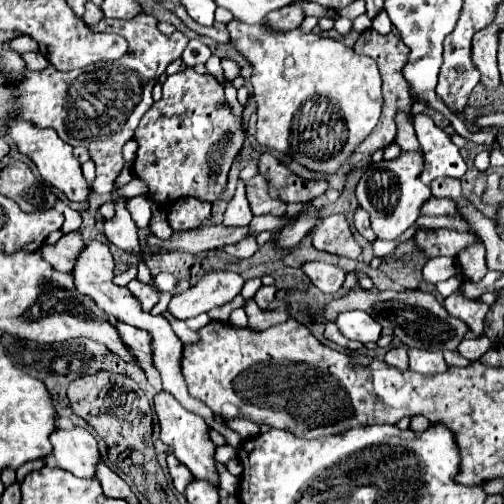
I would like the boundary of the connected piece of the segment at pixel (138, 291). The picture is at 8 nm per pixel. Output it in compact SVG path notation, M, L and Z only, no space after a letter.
M132 280L128 284L128 290L140 300L140 304L142 304L142 308L146 312L150 312L154 308L154 304L158 302L158 298L160 298L160 292L158 292L158 288L154 284L144 284L140 280Z

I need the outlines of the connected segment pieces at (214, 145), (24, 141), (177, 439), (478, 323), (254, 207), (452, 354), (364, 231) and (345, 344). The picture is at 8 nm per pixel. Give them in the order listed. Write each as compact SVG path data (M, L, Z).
M186 68L184 72L168 76L162 86L162 100L154 102L144 114L140 126L136 128L134 140L138 142L134 174L150 186L150 200L164 206L170 206L182 196L194 196L198 200L212 202L220 198L226 188L228 170L244 142L244 128L242 120L230 112L224 100L224 88L218 84L218 80L212 74L198 74L194 68Z
M12 122L12 124L8 124L8 136L18 144L18 150L38 166L38 172L46 182L50 182L60 192L64 192L66 198L72 200L72 202L88 202L90 186L82 176L78 160L72 156L72 146L64 144L56 136L56 132L52 132L52 128L38 130L38 128L32 128L32 124L16 124L16 122Z
M162 392L154 398L154 408L156 408L156 416L160 420L160 428L162 428L162 434L160 434L162 442L172 448L174 456L184 466L188 466L188 470L194 474L196 480L204 480L204 482L218 486L220 478L218 478L216 460L214 460L216 444L208 436L208 426L206 426L204 418L200 418L200 416L192 414L190 410L186 410L184 406L180 406L180 402L168 392Z
M458 288L448 298L444 298L444 308L452 316L464 320L470 326L470 332L474 332L476 336L480 336L484 332L484 318L486 318L486 312L490 310L490 306L484 304L482 300L466 298Z
M260 174L246 182L246 198L250 202L250 210L254 216L260 216L260 214L284 216L286 214L286 204L282 200L270 198L268 180Z
M444 350L443 355L449 367L466 367L472 363L461 356L458 351Z
M362 208L356 210L356 214L354 214L354 224L356 224L358 232L360 232L360 234L370 242L370 244L374 244L376 234L372 232L372 228L370 228L370 220L368 220L368 214L366 214Z
M328 322L328 324L326 324L324 336L326 336L330 342L334 342L334 344L338 344L338 346L342 346L342 348L348 348L348 350L359 350L364 347L364 344L360 344L358 341L348 340L346 336L342 336L340 330L338 330L338 326L336 326L334 322Z

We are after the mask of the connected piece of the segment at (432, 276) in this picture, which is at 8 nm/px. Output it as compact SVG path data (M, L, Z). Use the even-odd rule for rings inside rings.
M440 256L440 258L432 258L426 266L424 266L424 280L430 284L436 284L440 280L448 280L452 276L460 274L460 262L448 256Z

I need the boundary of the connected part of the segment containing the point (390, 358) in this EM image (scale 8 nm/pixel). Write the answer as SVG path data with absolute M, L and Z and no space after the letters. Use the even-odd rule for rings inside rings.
M394 348L386 354L386 364L400 368L400 370L408 370L408 352L404 348Z

